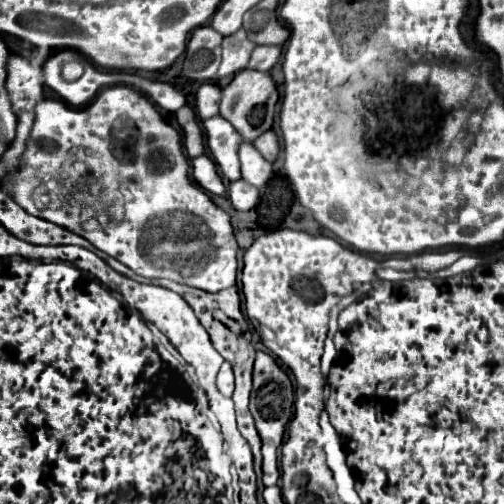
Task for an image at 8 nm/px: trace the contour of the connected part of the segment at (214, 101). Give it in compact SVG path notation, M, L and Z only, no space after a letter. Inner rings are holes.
M205 83L197 91L197 103L195 111L199 119L209 119L219 113L219 101L221 101L221 87L215 83Z

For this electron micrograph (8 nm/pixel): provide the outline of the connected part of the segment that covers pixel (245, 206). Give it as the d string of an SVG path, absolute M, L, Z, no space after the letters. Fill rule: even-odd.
M239 179L229 185L229 199L237 211L249 211L259 199L259 189L249 185L245 179Z

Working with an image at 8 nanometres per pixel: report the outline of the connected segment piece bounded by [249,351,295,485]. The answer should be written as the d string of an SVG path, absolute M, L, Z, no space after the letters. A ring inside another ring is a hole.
M257 351L255 367L253 367L253 393L251 393L251 415L255 419L257 431L263 439L263 483L277 485L279 481L279 467L277 467L277 451L283 443L285 425L291 419L295 403L295 389L289 375L277 365L277 361L263 351Z

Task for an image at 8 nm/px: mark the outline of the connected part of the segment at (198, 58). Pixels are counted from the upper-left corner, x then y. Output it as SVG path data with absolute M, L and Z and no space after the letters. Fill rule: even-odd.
M211 25L199 27L191 33L187 43L187 57L183 61L183 75L187 79L215 79L221 65L223 35Z

